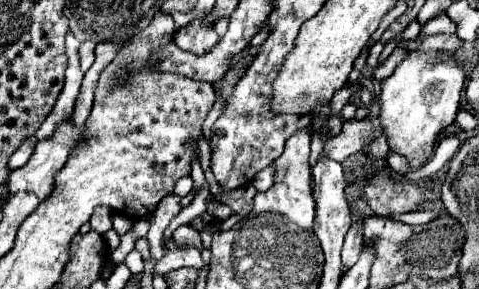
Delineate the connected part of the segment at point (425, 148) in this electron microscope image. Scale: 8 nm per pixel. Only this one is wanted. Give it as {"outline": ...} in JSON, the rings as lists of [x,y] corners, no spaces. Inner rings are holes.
{"outline":[[[409,51],[395,73],[381,81],[379,121],[387,137],[389,153],[405,157],[411,169],[419,169],[423,163],[427,163],[433,155],[441,131],[449,127],[459,113],[463,87],[463,59],[459,59],[457,53]],[[433,57],[439,57],[439,63],[429,63]]]}

